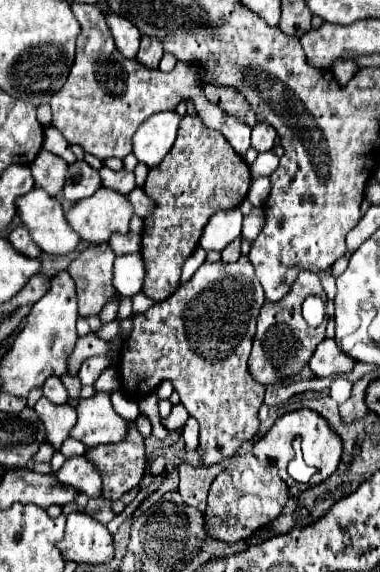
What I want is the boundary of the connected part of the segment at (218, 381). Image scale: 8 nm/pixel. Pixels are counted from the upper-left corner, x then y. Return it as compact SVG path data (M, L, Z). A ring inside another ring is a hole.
M240 257L236 263L202 263L192 279L182 283L168 299L152 305L146 313L134 313L134 327L124 339L118 361L122 385L120 391L132 401L138 401L156 391L162 381L172 381L174 389L180 393L182 405L200 423L200 447L204 451L204 465L220 463L234 455L244 441L254 439L260 427L258 409L262 405L266 387L252 379L248 371L248 357L262 305L264 291L248 257Z

